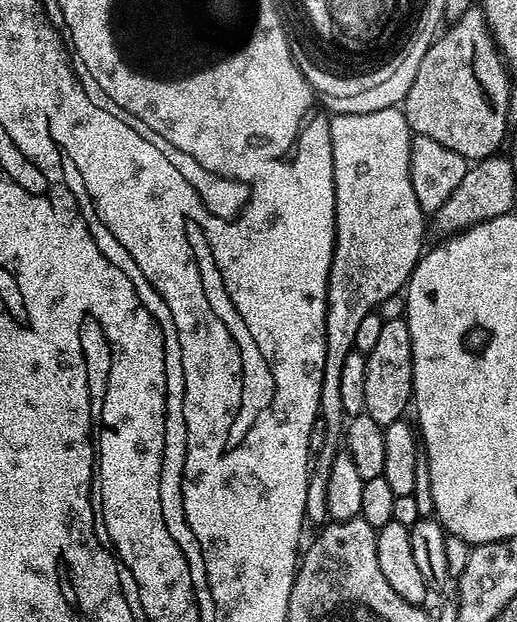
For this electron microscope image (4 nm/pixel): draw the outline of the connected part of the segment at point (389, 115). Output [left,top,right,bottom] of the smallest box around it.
[305,107,426,524]

